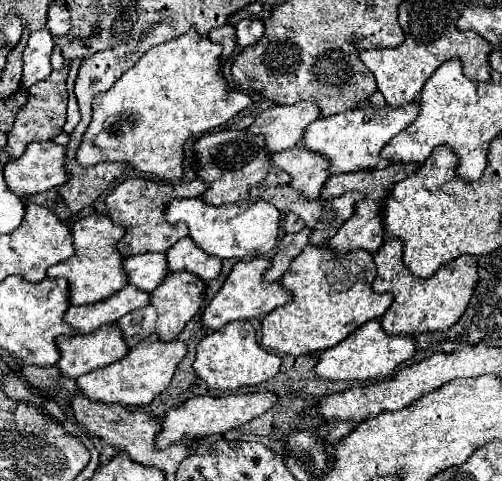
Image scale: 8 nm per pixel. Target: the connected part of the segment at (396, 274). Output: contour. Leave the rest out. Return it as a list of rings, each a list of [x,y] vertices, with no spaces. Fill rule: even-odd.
[[[390,239],[386,241],[376,253],[374,263],[378,269],[378,275],[372,283],[374,291],[390,291],[394,295],[392,307],[384,313],[380,319],[382,329],[388,335],[420,335],[430,331],[446,331],[462,317],[466,311],[466,305],[474,293],[478,275],[476,275],[476,259],[472,255],[462,255],[454,259],[452,263],[446,263],[444,267],[434,273],[432,279],[420,279],[408,273],[408,269],[402,263],[402,241]]]

